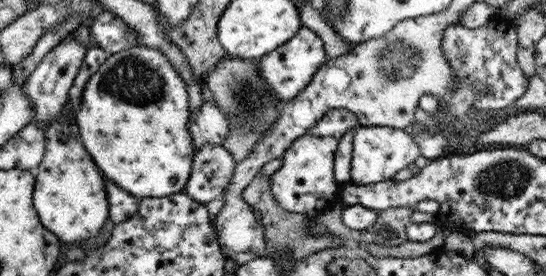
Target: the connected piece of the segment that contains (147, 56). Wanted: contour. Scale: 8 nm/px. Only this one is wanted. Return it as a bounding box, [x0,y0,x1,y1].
[74,45,195,198]

